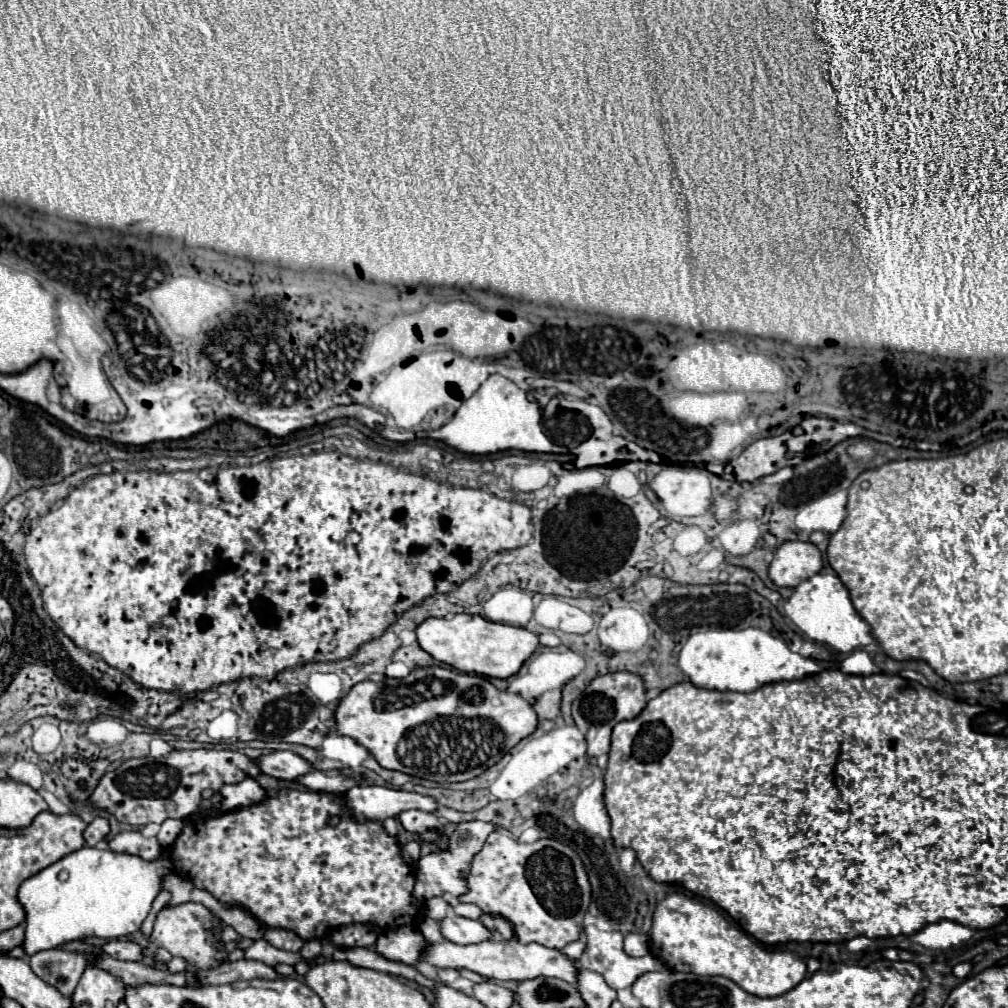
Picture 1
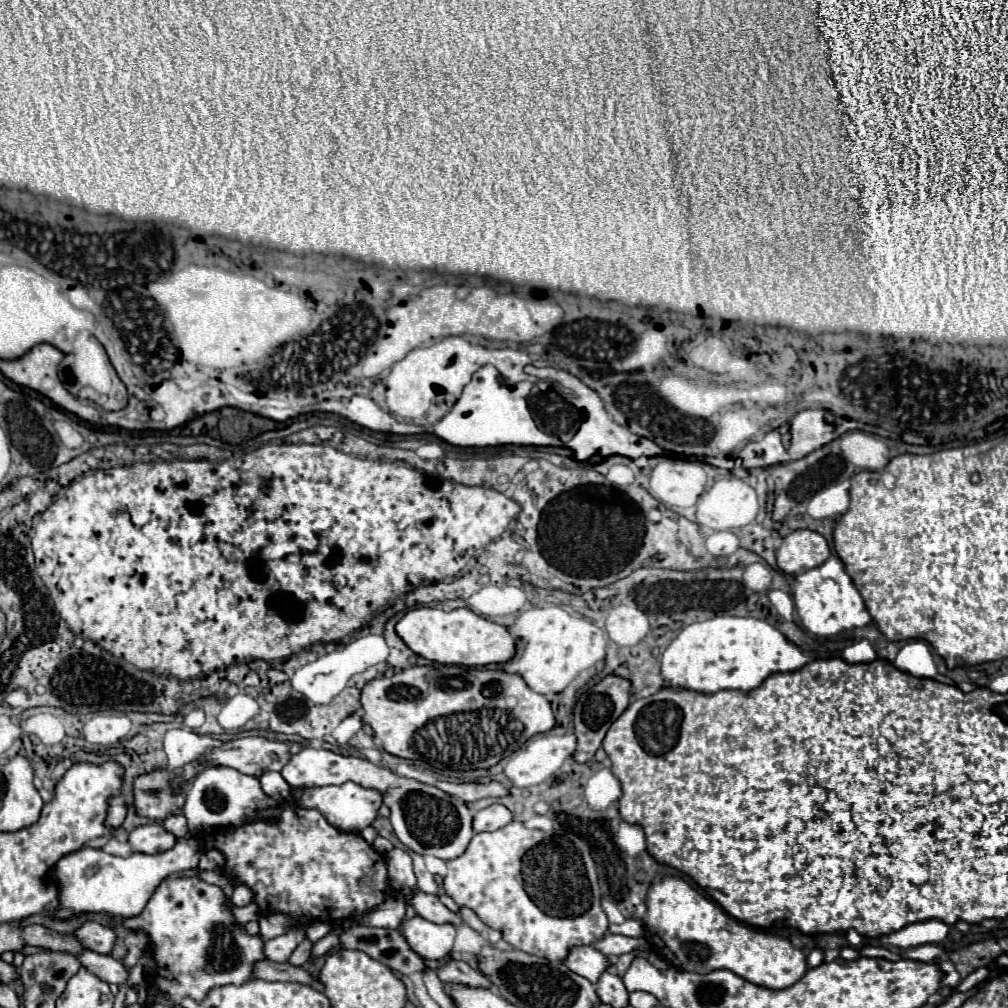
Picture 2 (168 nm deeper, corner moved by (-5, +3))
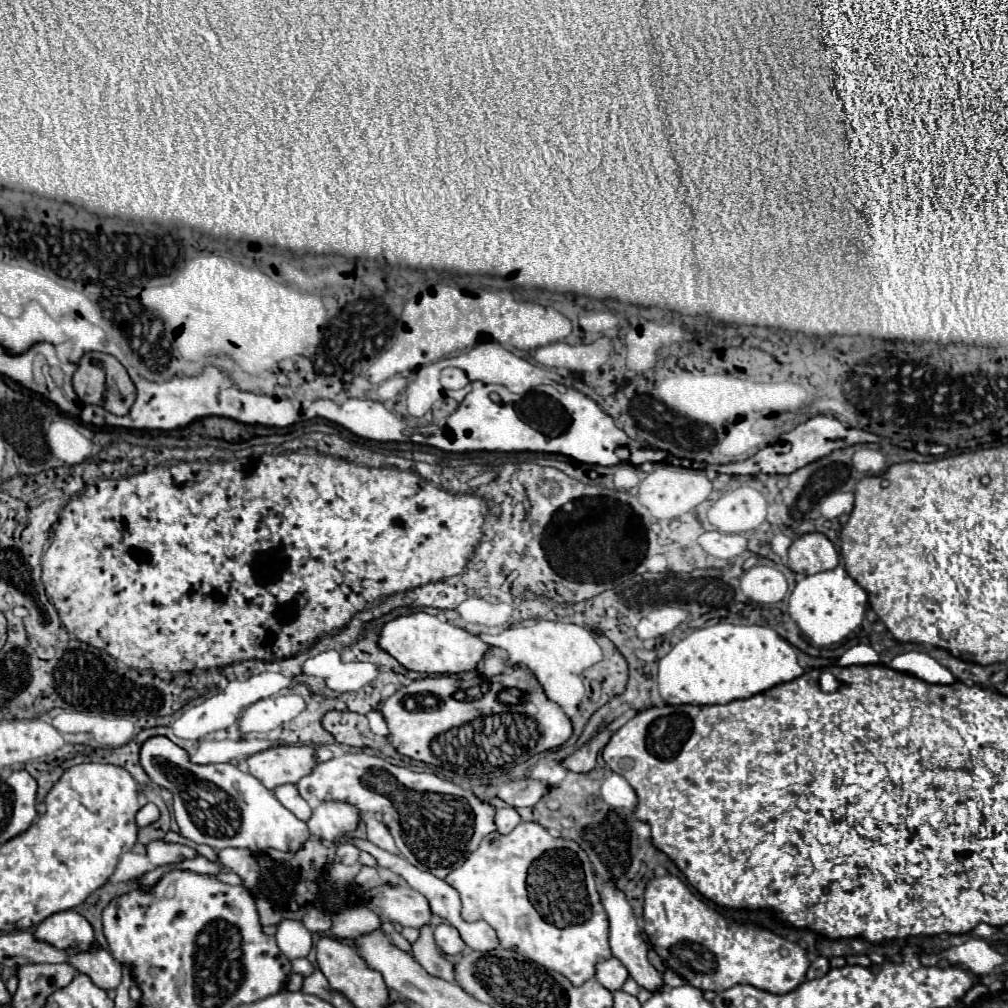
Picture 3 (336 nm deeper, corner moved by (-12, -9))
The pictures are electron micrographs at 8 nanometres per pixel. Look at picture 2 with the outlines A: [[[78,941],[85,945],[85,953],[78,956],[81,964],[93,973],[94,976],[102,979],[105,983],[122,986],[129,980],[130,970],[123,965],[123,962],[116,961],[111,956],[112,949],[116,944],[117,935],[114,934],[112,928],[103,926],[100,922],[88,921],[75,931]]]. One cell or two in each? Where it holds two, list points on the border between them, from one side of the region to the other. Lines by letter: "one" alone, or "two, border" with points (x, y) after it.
A: two, border (86, 948), (98, 952), (110, 954)

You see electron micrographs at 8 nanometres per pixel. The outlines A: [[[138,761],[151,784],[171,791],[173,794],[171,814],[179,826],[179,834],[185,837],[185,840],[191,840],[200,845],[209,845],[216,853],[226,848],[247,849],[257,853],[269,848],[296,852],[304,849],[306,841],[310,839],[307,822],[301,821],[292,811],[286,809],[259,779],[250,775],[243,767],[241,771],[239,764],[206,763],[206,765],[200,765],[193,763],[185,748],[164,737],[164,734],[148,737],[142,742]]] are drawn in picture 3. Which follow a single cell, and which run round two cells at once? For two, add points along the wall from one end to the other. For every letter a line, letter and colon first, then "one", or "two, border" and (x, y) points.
A: one

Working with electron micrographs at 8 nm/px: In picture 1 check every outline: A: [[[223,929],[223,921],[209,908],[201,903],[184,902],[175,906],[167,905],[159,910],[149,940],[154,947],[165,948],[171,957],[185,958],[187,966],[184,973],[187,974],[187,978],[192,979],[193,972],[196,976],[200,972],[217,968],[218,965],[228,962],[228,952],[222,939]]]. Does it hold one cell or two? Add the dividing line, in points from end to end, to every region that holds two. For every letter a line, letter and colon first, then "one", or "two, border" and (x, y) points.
A: one

